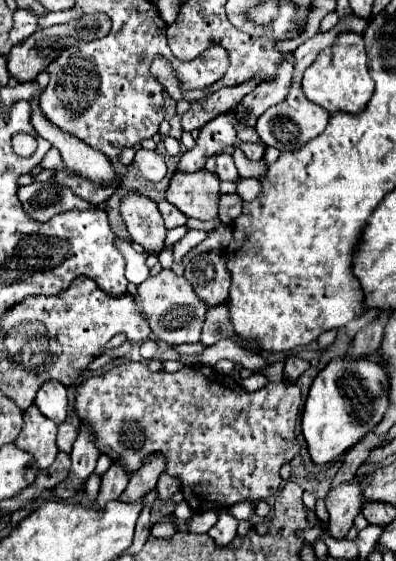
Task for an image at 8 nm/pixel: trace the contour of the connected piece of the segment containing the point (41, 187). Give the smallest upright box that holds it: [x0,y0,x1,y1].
[17,181,91,223]

